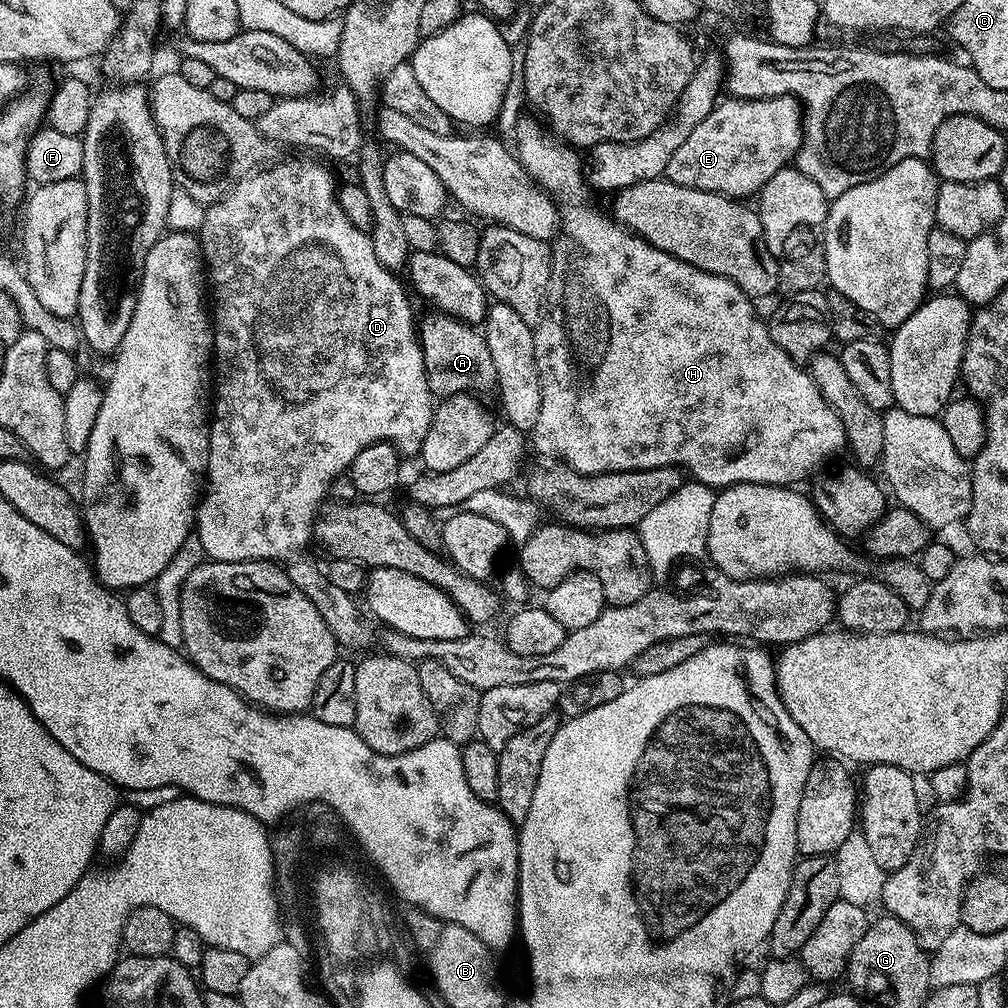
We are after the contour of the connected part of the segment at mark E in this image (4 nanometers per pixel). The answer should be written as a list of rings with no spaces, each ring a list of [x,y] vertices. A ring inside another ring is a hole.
[[[775,96],[769,100],[738,100],[724,98],[717,103],[693,132],[674,150],[666,166],[664,176],[678,186],[690,186],[694,190],[718,192],[733,198],[755,197],[770,178],[795,161],[796,151],[804,141],[804,110],[795,96]]]

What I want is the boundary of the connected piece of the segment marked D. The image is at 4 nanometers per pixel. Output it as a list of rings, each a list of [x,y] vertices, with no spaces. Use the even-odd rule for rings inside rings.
[[[288,160],[285,164],[275,164],[239,180],[221,200],[207,205],[204,209],[204,221],[198,229],[200,250],[204,253],[206,284],[210,289],[214,407],[210,412],[208,429],[206,487],[196,510],[194,535],[199,538],[208,560],[288,562],[299,557],[303,553],[300,551],[308,543],[313,543],[316,518],[329,499],[332,484],[342,472],[340,460],[351,462],[358,458],[358,454],[362,454],[362,450],[366,450],[366,446],[381,442],[395,444],[401,457],[419,457],[434,411],[434,397],[428,385],[424,355],[420,349],[418,320],[417,317],[412,317],[409,293],[403,283],[400,285],[396,281],[397,273],[378,262],[371,235],[358,230],[358,226],[354,226],[354,222],[350,222],[346,214],[342,214],[342,206],[338,206],[336,201],[338,180],[312,160]]]

